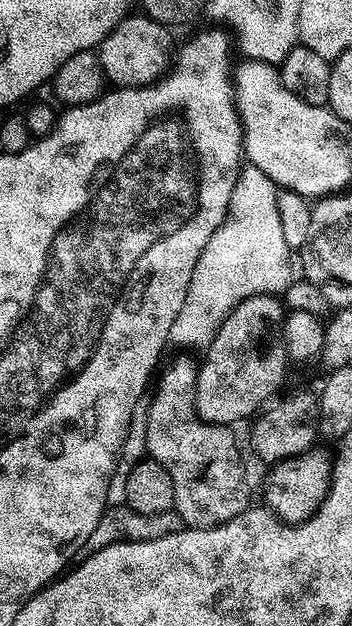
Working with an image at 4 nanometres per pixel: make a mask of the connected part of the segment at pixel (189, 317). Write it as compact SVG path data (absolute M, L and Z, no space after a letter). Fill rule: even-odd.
M250 163L241 168L230 195L228 213L218 231L210 235L210 243L206 243L202 255L198 255L194 275L190 275L190 287L186 287L186 299L182 299L182 311L178 311L174 327L170 327L168 340L173 346L185 345L197 351L207 349L226 315L238 303L263 293L282 295L292 284L294 257L282 236L277 192L278 187L266 171Z

